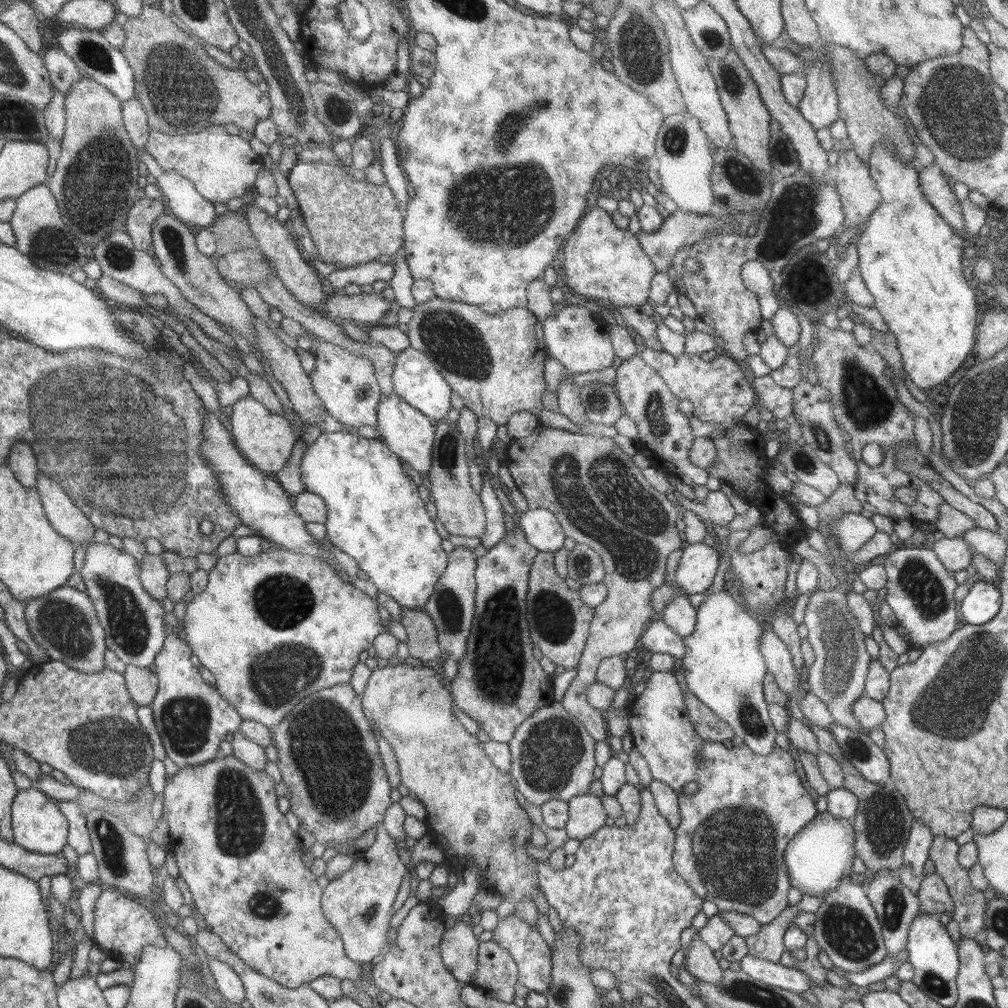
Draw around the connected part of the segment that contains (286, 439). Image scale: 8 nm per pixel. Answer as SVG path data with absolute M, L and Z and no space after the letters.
M252 395L245 396L233 404L233 414L227 418L233 442L240 453L256 469L264 474L273 476L280 469L284 469L286 461L292 455L297 436L292 432L288 420L278 414L272 414L260 401Z

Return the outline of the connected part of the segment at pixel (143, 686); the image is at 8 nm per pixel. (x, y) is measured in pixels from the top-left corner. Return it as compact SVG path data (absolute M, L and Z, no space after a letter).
M133 664L125 666L125 685L130 699L139 706L151 705L157 694L159 678L149 668L140 668Z

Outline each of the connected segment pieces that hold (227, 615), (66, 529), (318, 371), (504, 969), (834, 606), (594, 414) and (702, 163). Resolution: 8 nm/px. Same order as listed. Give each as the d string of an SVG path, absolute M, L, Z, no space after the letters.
M277 547L257 556L243 556L233 553L217 558L216 565L207 572L209 574L207 587L195 594L192 601L187 604L183 625L186 631L185 641L190 645L192 654L196 655L200 664L205 666L215 676L215 687L218 693L226 699L243 719L255 720L273 728L306 696L319 692L323 688L330 688L337 684L350 684L352 668L359 662L358 655L372 646L374 639L384 630L378 613L377 601L372 596L336 576L334 568L320 562L318 558L294 554Z
M38 470L35 488L38 490L47 519L60 536L69 538L75 548L80 547L84 542L87 548L95 543L95 526L74 504L72 498L64 492L60 484Z
M326 341L321 345L313 345L311 351L315 356L316 364L309 377L314 392L325 406L326 413L349 429L366 426L377 428L376 410L381 401L381 388L373 364L363 356L355 355L340 345Z
M479 942L478 967L472 984L488 998L512 1003L519 972L512 956L496 942Z
M836 587L832 590L818 590L812 593L805 611L804 626L809 630L807 641L815 652L815 661L806 669L806 689L816 694L816 697L828 708L834 722L848 730L860 733L864 728L855 719L852 707L856 700L864 695L871 657L864 645L865 634L860 630L856 617L848 608L846 590Z
M583 381L580 396L590 422L613 426L624 414L615 385Z
M690 113L665 116L655 143L656 154L651 163L660 176L662 192L677 204L677 209L708 216L715 199L710 178L714 159L711 140L704 134L700 121Z

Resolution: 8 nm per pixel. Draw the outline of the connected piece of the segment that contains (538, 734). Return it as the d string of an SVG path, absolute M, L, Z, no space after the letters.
M560 702L539 708L516 727L509 742L511 776L515 788L534 806L548 800L568 802L573 796L588 793L594 778L595 738Z

